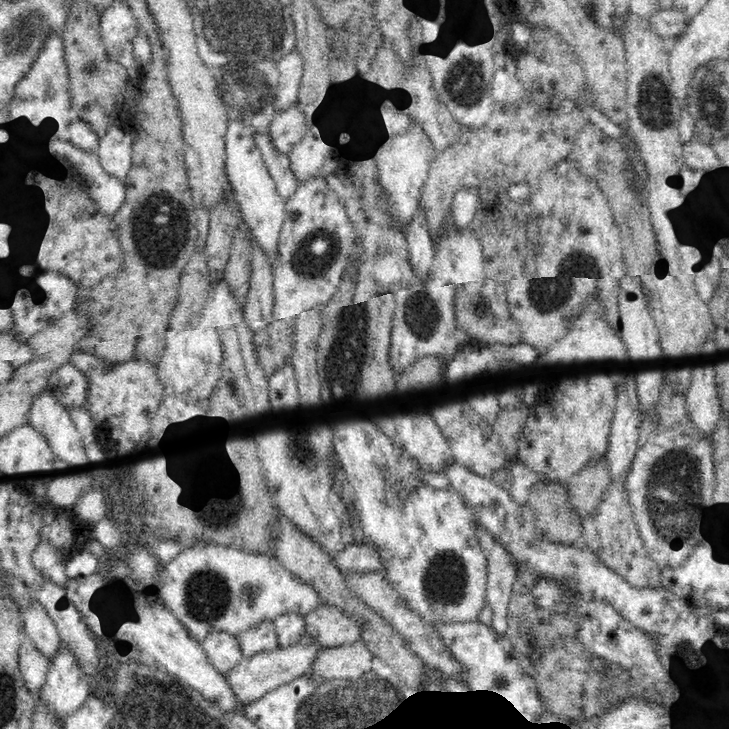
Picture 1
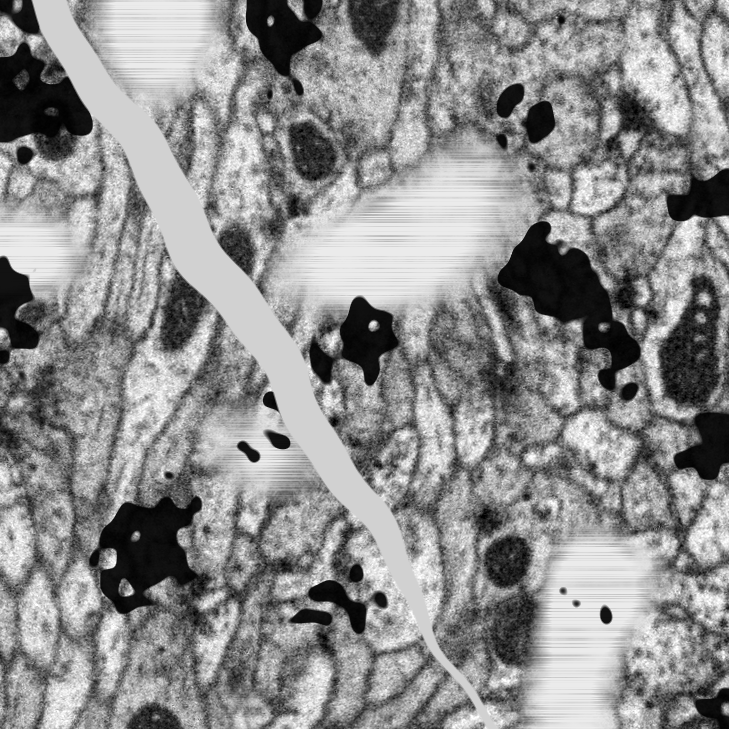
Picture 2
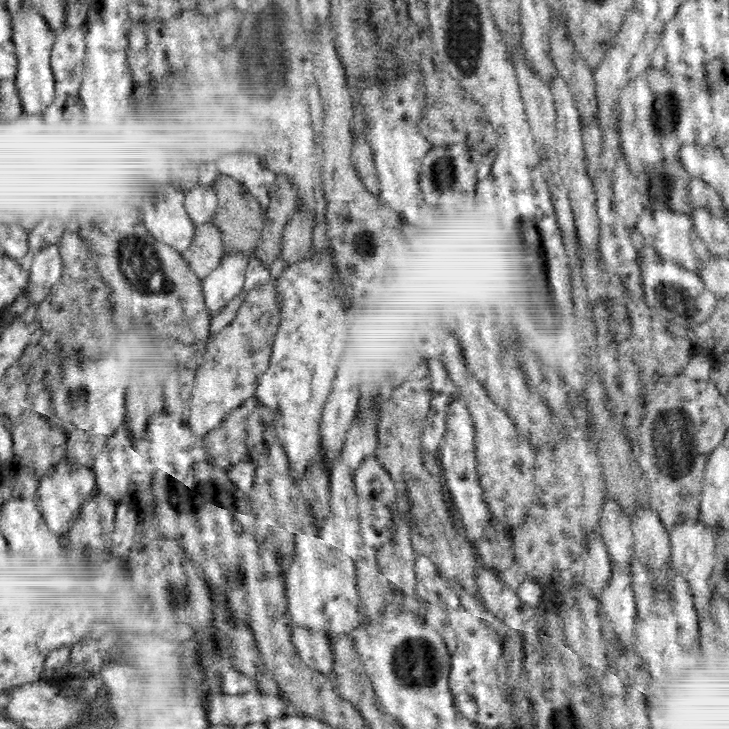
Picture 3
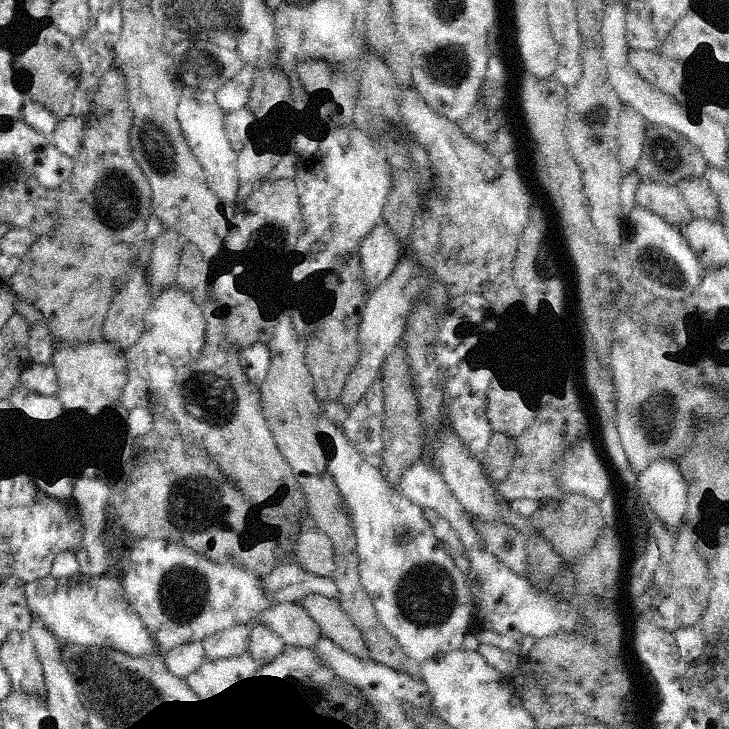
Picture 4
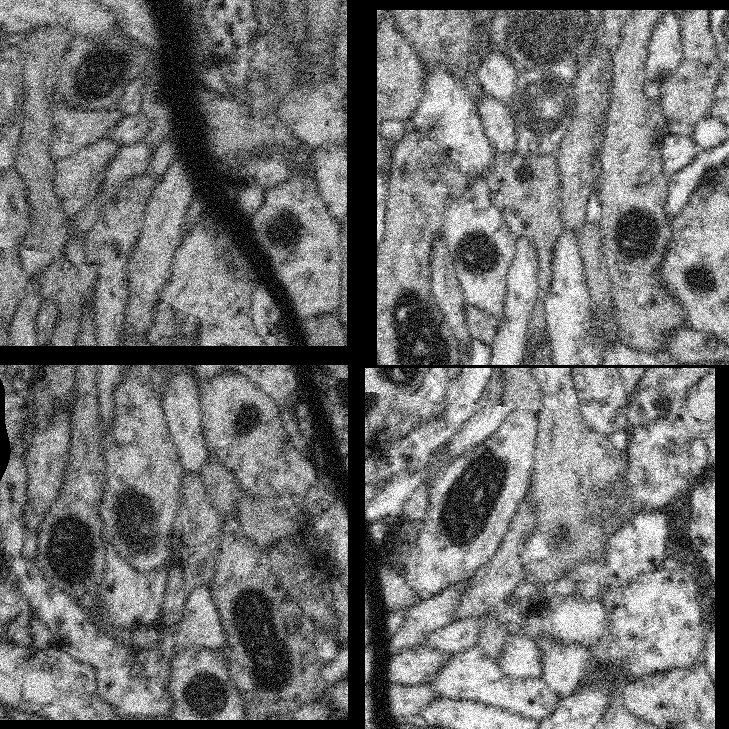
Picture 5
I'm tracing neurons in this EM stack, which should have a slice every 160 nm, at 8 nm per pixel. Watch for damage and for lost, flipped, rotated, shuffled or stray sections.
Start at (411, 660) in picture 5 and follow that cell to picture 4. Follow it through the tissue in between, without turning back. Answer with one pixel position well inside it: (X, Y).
(295, 627)

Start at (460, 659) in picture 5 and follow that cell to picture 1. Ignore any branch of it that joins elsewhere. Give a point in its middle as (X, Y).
(252, 677)

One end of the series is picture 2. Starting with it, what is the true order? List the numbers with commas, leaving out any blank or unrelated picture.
2, 3, 4, 1, 5

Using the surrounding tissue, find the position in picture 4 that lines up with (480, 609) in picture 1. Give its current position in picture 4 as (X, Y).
(463, 625)

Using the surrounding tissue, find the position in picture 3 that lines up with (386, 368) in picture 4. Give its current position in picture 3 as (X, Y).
(380, 456)

